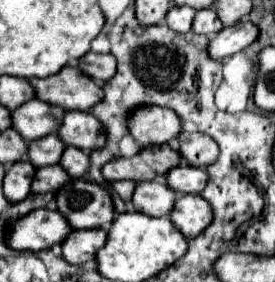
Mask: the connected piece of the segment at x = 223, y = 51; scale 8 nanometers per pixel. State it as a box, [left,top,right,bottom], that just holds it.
[209,19,259,59]

